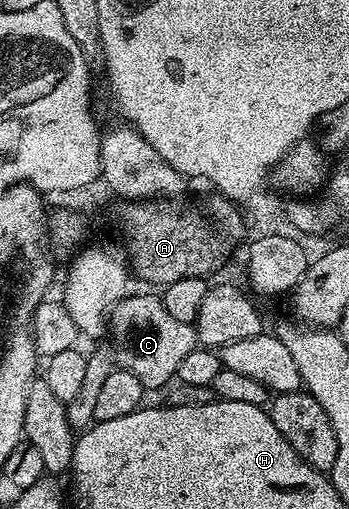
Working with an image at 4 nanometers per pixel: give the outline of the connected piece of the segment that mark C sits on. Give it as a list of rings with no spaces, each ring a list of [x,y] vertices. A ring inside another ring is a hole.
[[[138,293],[135,297],[134,294],[128,295],[116,303],[110,312],[108,333],[111,338],[114,336],[117,364],[132,371],[146,391],[158,389],[161,385],[169,386],[175,380],[184,355],[196,348],[195,326],[172,319],[172,315],[164,311],[161,296],[154,294],[153,297],[150,293]]]

